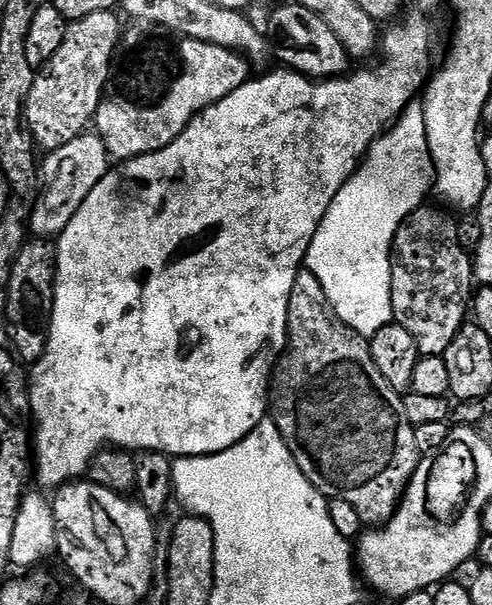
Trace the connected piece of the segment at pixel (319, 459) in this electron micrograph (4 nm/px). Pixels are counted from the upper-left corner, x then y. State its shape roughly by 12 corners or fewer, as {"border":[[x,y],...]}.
{"border":[[299,271],[269,416],[387,523],[421,453],[370,343]]}

